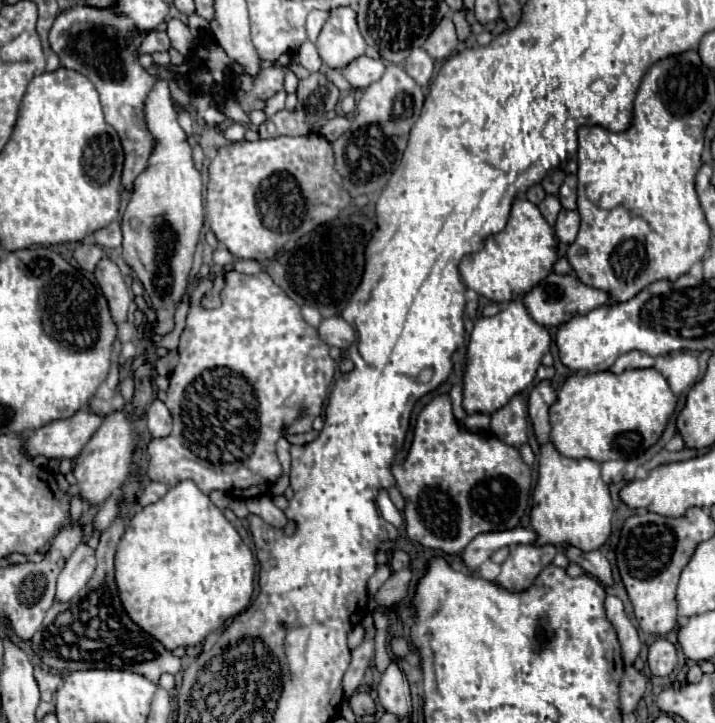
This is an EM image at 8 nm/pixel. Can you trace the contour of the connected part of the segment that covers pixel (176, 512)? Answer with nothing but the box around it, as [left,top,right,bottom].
[115,480,253,650]

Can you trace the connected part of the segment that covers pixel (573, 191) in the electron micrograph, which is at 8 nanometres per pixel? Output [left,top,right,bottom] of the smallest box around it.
[559,174,577,210]

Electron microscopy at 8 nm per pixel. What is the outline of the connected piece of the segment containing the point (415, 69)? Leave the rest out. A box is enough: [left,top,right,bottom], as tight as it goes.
[403,48,433,88]

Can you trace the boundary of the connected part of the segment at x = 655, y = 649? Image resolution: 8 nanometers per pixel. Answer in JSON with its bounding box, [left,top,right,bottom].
[647,638,677,676]

